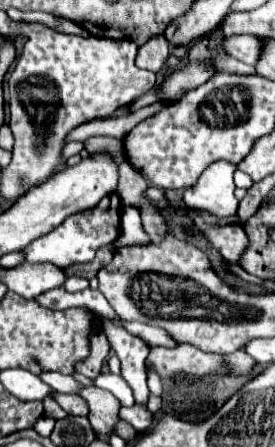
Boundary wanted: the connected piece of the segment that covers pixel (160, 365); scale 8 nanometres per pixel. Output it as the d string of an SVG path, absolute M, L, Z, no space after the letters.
M180 344L175 348L150 348L150 354L146 358L146 366L150 370L154 370L160 378L176 378L178 374L190 374L190 376L248 376L254 366L256 360L250 358L248 352L244 350L236 350L232 354L206 354L202 350L189 345Z

